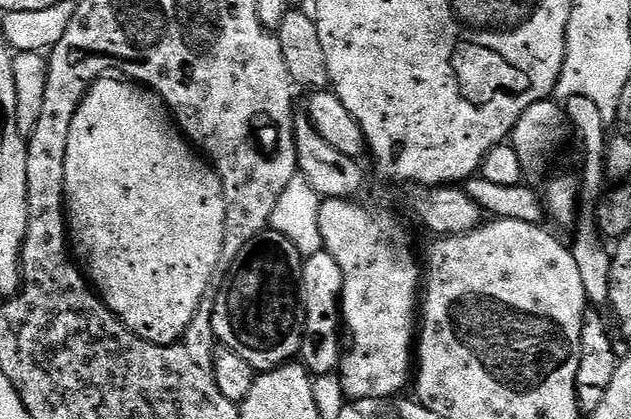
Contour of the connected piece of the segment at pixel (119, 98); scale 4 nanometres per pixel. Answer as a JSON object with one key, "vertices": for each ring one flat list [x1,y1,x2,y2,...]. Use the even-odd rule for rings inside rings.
{"vertices":[[104,76,91,83,73,116,63,159,69,246,95,293,144,342,152,346,178,342,221,260,227,213,215,167,196,153,173,121,167,103,154,90,119,76]]}

